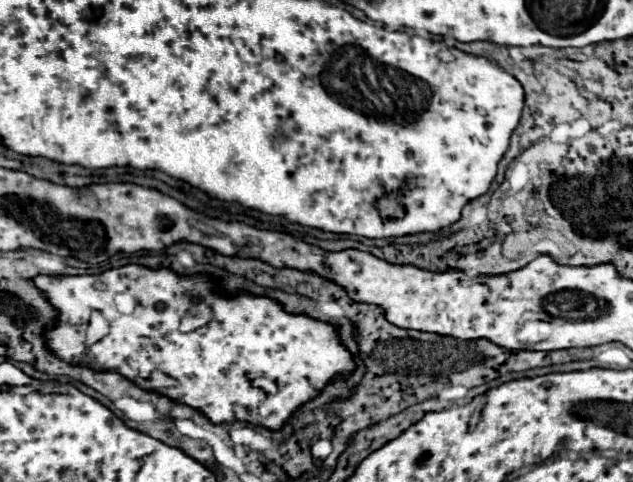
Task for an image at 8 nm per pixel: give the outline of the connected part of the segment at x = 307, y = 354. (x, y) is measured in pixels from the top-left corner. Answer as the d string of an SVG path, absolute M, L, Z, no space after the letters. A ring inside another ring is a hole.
M126 265L120 269L104 271L102 275L78 275L78 277L34 277L36 287L40 287L50 303L59 311L58 327L46 331L46 345L60 359L72 361L76 357L92 357L100 367L114 369L129 380L136 377L148 379L154 371L160 371L176 381L176 385L166 387L166 396L178 403L186 403L202 411L212 423L232 423L248 421L252 425L264 425L268 429L280 429L282 423L308 399L316 397L320 389L338 373L350 373L356 369L352 354L338 341L338 333L332 325L314 321L306 315L290 315L280 303L268 297L252 297L240 293L236 297L224 297L216 291L210 277L182 277L170 269L148 269L140 265ZM126 295L132 301L130 311L122 311L118 297ZM200 295L212 309L212 321L204 327L182 333L178 331L180 319L192 305L192 297ZM268 377L279 385L276 394L268 394L254 386L253 380Z

